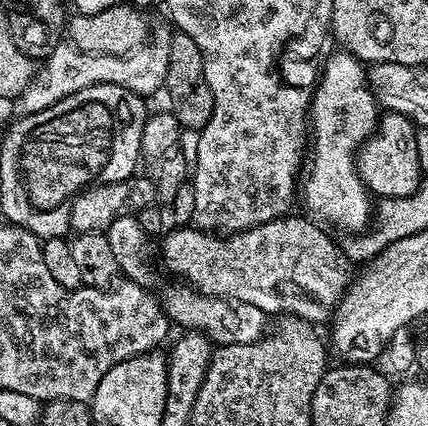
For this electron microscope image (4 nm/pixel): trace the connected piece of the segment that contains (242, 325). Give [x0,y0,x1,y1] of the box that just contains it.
[160,284,268,347]

